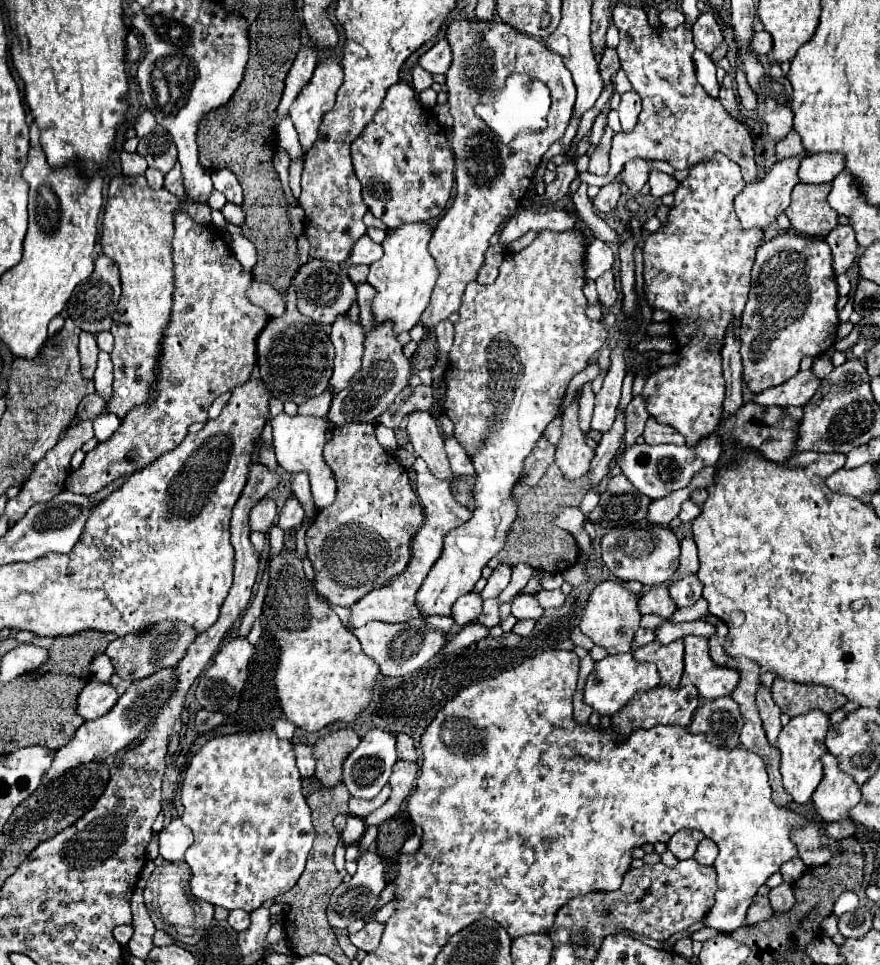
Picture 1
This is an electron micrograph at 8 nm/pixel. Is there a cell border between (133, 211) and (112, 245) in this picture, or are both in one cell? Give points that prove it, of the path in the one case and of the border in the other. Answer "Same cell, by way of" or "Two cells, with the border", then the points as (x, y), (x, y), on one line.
Same cell, by way of (119, 238)

